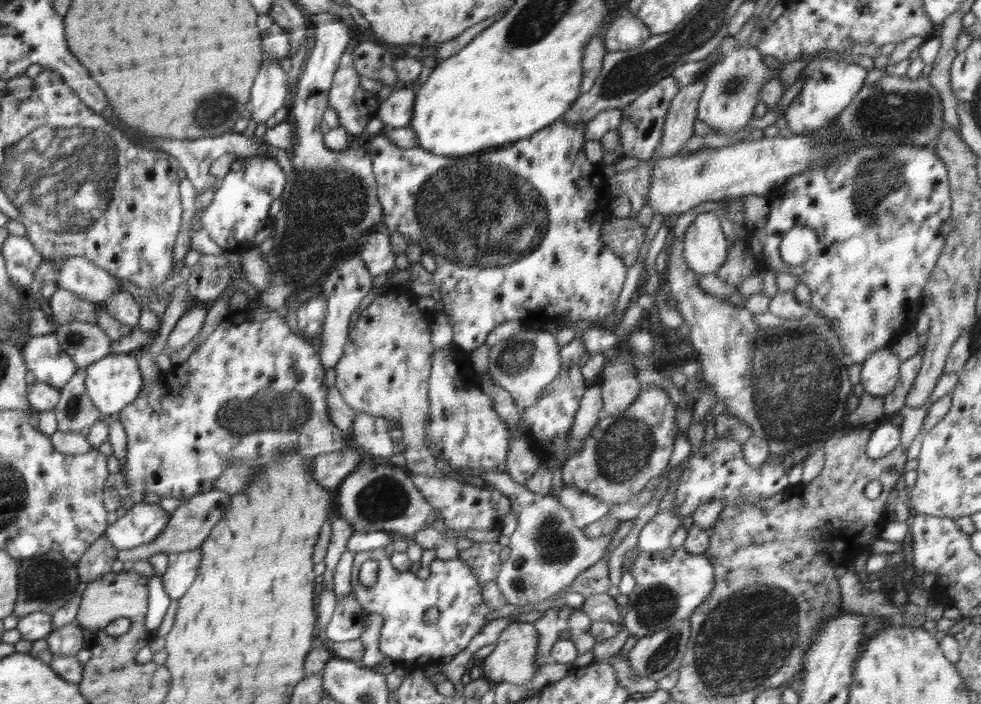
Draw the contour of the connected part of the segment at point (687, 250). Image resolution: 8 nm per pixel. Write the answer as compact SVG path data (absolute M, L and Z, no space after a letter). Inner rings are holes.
M697 214L683 236L683 257L690 270L698 275L720 270L728 254L729 239L723 233L718 214Z

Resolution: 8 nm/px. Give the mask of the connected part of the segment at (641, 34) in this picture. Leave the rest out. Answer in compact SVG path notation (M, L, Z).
M628 6L620 8L606 32L602 34L608 53L630 50L640 46L651 37L642 20L630 15Z

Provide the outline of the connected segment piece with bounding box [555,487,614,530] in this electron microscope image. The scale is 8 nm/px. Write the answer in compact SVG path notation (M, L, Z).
M565 487L555 498L570 510L572 520L581 530L614 508L614 505L598 501L590 494L580 493L575 487Z

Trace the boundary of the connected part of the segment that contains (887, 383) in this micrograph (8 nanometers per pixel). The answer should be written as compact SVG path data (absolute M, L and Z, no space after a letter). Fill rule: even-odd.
M890 347L873 352L863 362L858 391L883 398L898 382L900 363Z

